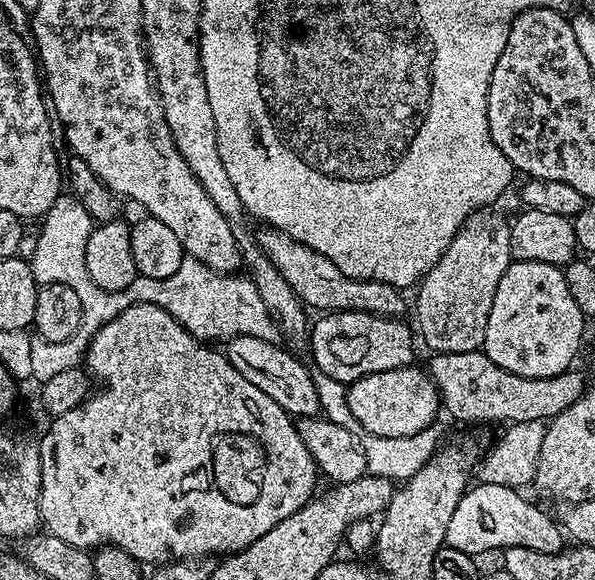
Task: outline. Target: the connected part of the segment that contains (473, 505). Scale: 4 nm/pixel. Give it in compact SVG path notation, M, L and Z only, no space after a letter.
M474 483L455 506L451 522L447 525L445 542L448 547L463 550L463 554L481 558L484 552L493 552L523 546L527 550L539 550L539 554L555 554L567 544L567 536L560 523L553 520L537 504L532 504L516 488Z

